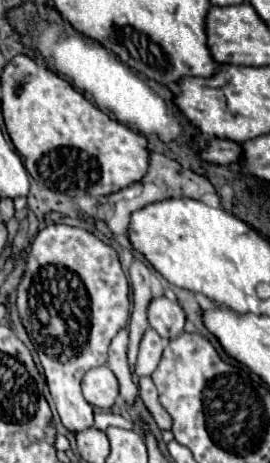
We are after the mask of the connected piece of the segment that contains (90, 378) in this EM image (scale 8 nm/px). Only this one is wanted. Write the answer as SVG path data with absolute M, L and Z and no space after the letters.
M99 366L83 376L81 390L83 390L83 398L91 406L107 410L115 404L115 398L119 394L119 384L107 366Z

